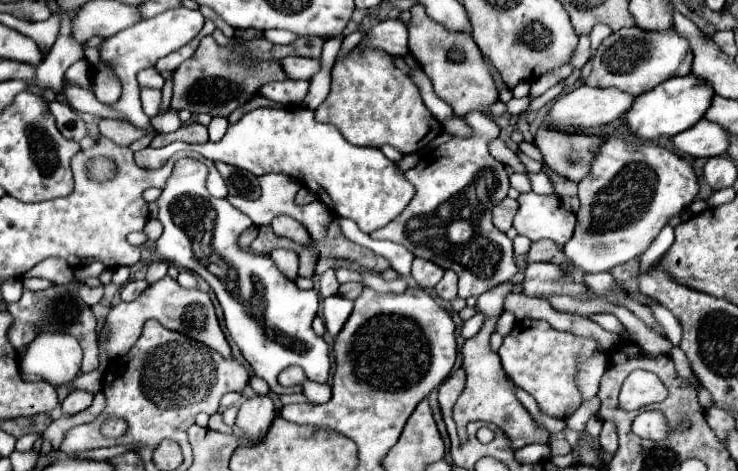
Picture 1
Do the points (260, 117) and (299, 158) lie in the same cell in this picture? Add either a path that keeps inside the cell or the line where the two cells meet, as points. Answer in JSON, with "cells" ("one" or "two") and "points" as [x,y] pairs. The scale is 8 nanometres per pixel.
{"cells":"one","points":[[277,141]]}

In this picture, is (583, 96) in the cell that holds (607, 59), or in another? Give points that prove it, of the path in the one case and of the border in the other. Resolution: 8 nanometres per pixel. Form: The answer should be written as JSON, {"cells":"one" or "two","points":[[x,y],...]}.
{"cells":"two","points":[[584,82],[589,86],[597,88],[619,88],[619,90],[622,90],[623,92],[628,92],[629,94],[632,94],[635,97]]}

